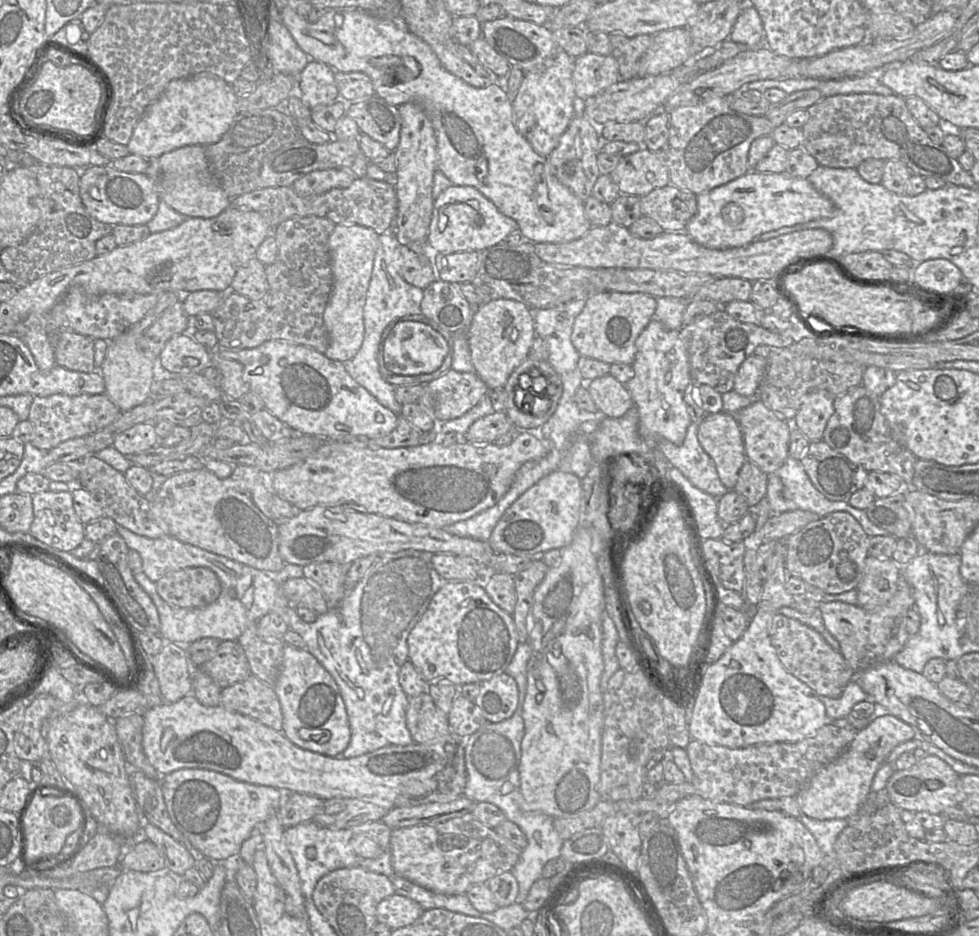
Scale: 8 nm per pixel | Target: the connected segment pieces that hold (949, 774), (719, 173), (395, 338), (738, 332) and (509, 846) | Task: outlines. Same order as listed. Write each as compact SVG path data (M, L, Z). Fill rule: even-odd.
M927 755L919 759L909 769L895 771L885 789L893 805L913 813L942 814L949 807L960 806L961 802L960 775L935 755Z
M728 96L713 98L711 100L699 103L693 106L682 106L678 107L672 111L666 111L663 108L652 114L644 121L645 126L645 138L643 142L643 146L653 152L658 158L664 163L664 165L669 170L670 175L670 183L674 186L692 192L695 195L699 195L703 192L712 190L716 187L722 186L742 175L748 173L749 166L748 166L748 153L751 143L764 135L771 135L775 126L767 119L766 116L755 116L755 115L746 115L740 112L733 110L728 104Z
M398 321L389 330L383 342L386 368L403 376L423 375L436 371L449 351L446 339L432 327L417 321Z
M723 308L693 324L682 326L679 331L688 353L692 381L698 385L709 385L721 394L733 390L740 365L753 355L756 347L783 348L794 343L793 338L782 337L761 325L740 322Z
M472 813L437 824L394 828L390 837L391 864L394 872L423 888L445 895L465 894L471 886L487 883L495 875L511 871L521 851L521 848L499 835L494 828L480 822Z

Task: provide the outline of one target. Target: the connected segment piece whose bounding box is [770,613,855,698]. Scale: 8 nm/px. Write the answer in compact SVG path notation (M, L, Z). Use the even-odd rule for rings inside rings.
M777 613L770 627L770 639L784 668L813 689L818 696L838 698L855 672L842 654L835 651L813 628Z

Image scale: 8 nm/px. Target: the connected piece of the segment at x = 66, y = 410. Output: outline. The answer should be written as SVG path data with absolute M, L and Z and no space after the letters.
M54 394L51 396L35 396L30 407L28 420L33 424L32 444L41 450L49 451L60 443L78 437L84 437L113 423L121 410L105 394L82 394L69 396Z

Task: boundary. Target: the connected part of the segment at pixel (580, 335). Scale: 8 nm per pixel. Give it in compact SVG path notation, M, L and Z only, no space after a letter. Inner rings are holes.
M598 292L586 299L580 314L575 318L571 342L581 356L609 365L632 365L635 360L635 342L653 319L657 299L644 293Z

